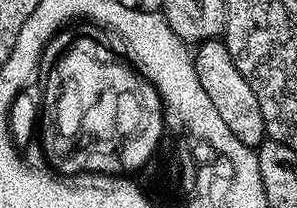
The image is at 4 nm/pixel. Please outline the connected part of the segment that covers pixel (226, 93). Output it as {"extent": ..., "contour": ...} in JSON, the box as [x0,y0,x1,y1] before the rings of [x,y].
{"extent":[192,40,266,147],"contour":[[[223,40],[199,43],[195,47],[192,63],[206,96],[210,96],[210,104],[214,104],[214,109],[218,111],[218,116],[222,116],[222,121],[230,128],[230,132],[234,132],[234,136],[238,136],[242,144],[259,147],[266,135],[262,108],[258,108],[258,96],[254,96],[254,88],[246,84],[246,76],[242,76],[242,72],[234,68],[234,56],[230,56]]]}

